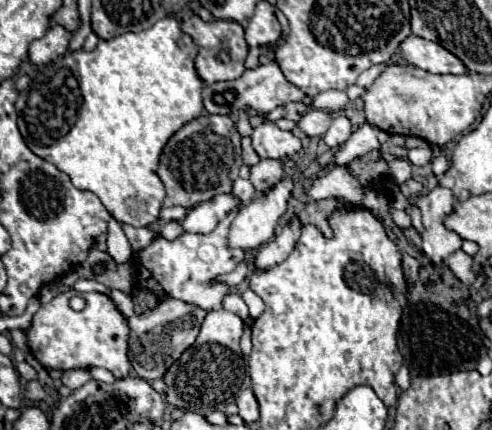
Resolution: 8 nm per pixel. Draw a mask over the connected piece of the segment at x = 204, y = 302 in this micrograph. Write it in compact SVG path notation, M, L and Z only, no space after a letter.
M238 208L232 210L210 234L184 232L176 240L156 238L150 246L136 252L132 256L132 262L138 266L140 286L154 292L160 300L178 298L184 302L192 302L204 310L220 310L222 298L230 292L230 288L226 284L214 284L214 278L232 272L244 260L244 250L232 250L226 246L228 228L236 214Z

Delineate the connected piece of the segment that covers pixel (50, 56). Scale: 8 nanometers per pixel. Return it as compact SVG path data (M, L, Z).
M60 24L50 26L44 38L38 38L30 44L30 62L32 64L50 64L58 56L66 54L74 32L66 30Z

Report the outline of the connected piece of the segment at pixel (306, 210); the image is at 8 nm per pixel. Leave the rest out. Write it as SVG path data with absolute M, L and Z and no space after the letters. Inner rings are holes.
M326 198L326 200L314 200L314 202L308 202L306 206L302 206L294 216L298 216L298 220L302 224L314 224L318 230L322 230L322 234L326 238L332 236L332 230L328 226L328 216L332 214L334 208L342 206L342 202L338 202L336 198Z

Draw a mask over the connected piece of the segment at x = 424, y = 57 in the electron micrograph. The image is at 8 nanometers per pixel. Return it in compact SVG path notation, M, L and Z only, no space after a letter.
M410 34L402 42L400 52L408 64L418 66L432 74L466 74L468 72L466 66L454 54L450 54L446 48L442 48L436 42L418 38L414 34Z

